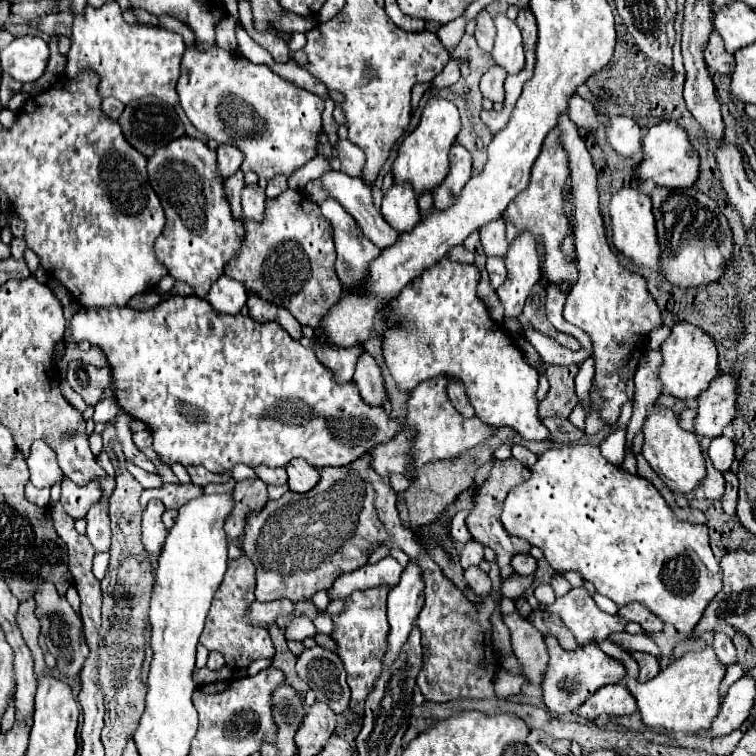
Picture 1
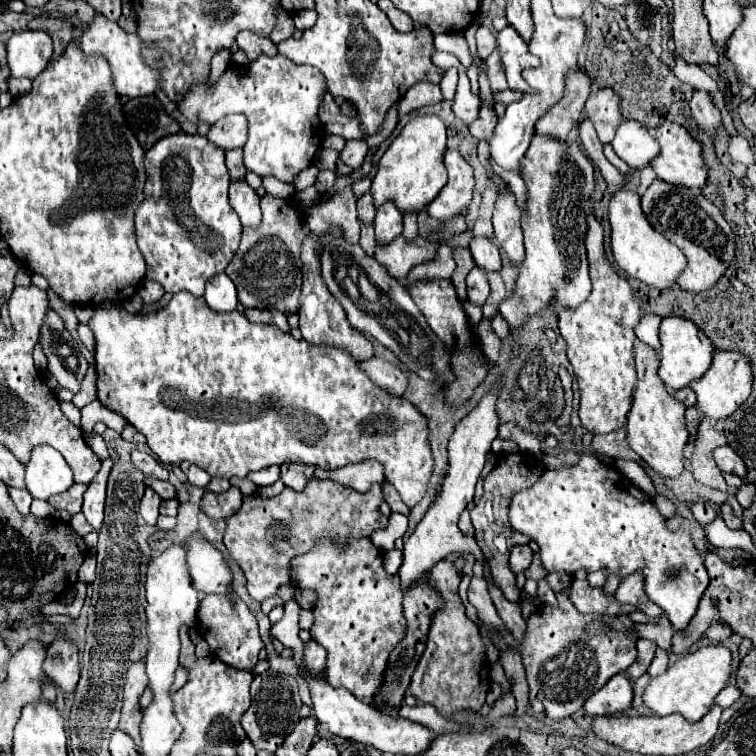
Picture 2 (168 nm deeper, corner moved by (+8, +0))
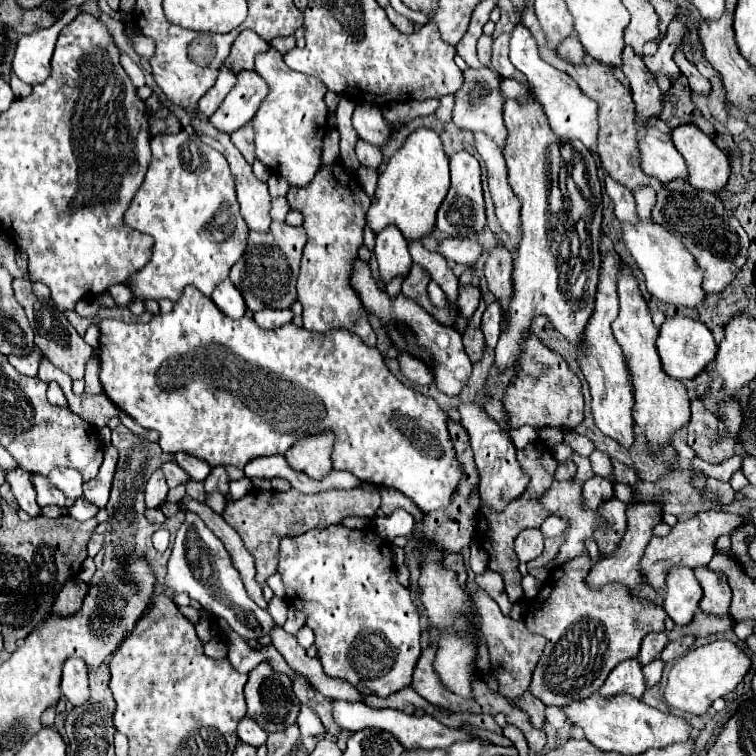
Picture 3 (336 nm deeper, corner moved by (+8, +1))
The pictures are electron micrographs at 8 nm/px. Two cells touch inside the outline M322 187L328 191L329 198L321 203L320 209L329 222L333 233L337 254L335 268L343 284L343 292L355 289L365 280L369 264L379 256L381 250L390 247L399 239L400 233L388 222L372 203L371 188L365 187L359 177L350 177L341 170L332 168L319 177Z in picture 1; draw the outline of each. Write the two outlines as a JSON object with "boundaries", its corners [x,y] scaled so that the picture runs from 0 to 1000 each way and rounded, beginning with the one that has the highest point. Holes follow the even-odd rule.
{"boundaries":[[[[439,222],[422,234],[426,247],[434,253],[435,262],[444,263],[479,303],[488,319],[503,331],[516,327],[528,316],[529,308],[513,294],[492,269],[491,249],[483,247],[475,234],[463,234],[451,225]]],[[[434,262],[422,272],[426,284],[434,291],[440,308],[446,336],[443,354],[450,373],[454,376],[454,386],[459,386],[462,382],[470,382],[483,370],[483,362],[487,358],[488,349],[501,339],[504,331],[497,327],[497,323],[485,316],[479,303],[474,300],[474,295],[471,295],[468,287],[444,263]]]]}

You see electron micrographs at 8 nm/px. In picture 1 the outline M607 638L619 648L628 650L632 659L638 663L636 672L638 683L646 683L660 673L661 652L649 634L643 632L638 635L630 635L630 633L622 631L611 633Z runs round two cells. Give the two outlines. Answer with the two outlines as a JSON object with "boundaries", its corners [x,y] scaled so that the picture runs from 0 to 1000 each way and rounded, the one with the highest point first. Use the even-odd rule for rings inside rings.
{"boundaries":[[[[828,835],[808,837],[803,843],[812,853],[817,853],[819,857],[835,861],[856,862],[865,866],[868,870],[873,870],[873,858],[865,851],[858,839],[845,837],[844,840],[833,840]]],[[[835,861],[832,865],[835,866],[836,872],[844,877],[841,889],[841,901],[844,903],[854,903],[873,890],[874,881],[872,870],[868,870],[860,864],[848,861]]]]}

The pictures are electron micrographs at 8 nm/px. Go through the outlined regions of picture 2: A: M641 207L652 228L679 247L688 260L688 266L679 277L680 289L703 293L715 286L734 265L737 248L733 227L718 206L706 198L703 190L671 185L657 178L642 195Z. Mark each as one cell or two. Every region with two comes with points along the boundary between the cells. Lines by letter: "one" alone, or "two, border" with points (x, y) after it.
A: one

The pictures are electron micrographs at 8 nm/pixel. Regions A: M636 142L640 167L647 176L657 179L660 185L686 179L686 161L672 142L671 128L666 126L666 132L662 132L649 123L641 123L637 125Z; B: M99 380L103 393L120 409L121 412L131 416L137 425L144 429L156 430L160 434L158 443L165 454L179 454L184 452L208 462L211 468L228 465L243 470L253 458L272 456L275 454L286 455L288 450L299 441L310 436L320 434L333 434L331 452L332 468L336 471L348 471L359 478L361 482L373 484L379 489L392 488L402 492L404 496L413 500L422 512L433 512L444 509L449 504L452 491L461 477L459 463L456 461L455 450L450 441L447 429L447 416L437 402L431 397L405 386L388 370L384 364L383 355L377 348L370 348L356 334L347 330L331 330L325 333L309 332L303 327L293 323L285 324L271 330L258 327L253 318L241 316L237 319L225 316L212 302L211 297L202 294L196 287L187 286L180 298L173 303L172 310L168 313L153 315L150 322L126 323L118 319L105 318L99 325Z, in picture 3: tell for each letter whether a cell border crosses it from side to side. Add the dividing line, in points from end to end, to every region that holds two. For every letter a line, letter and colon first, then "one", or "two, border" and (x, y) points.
A: one
B: one

